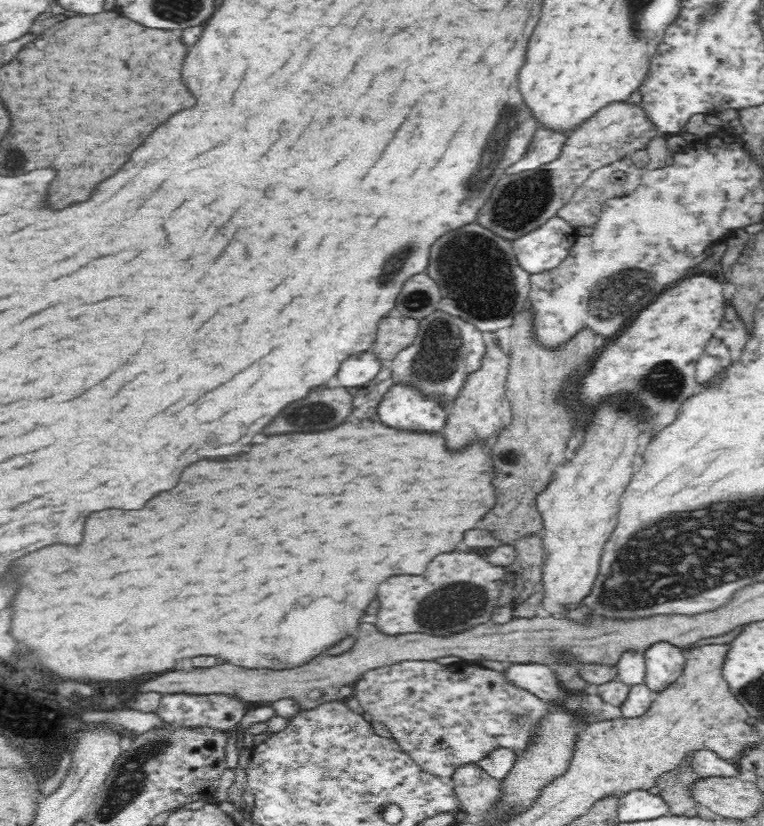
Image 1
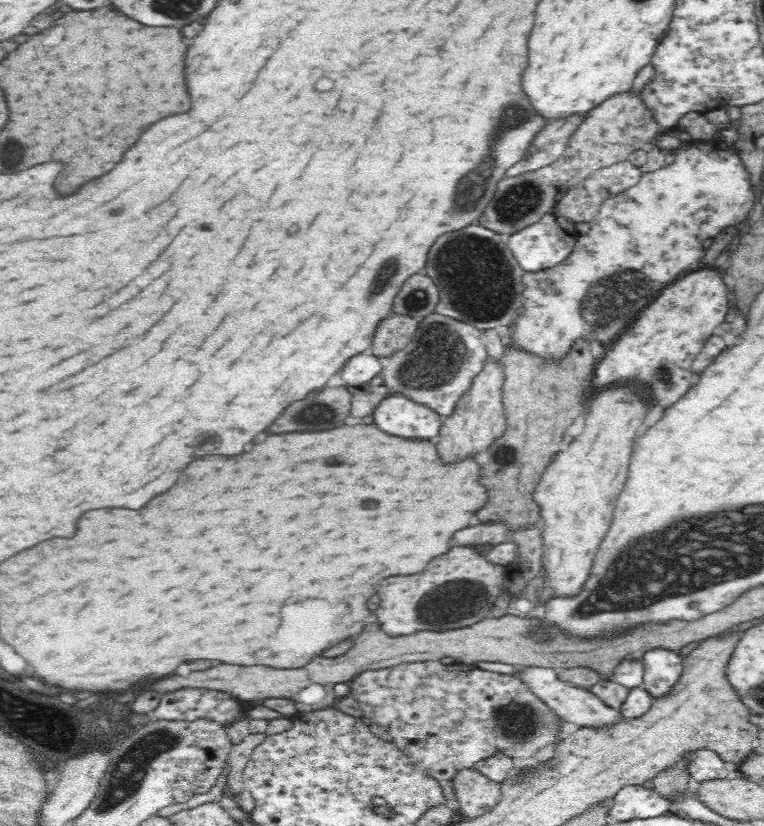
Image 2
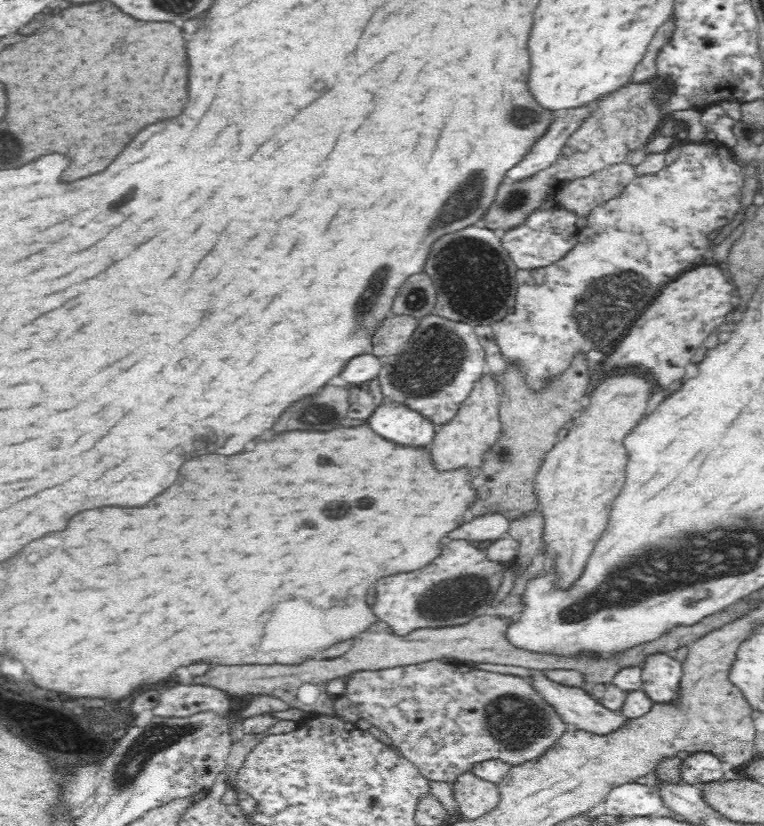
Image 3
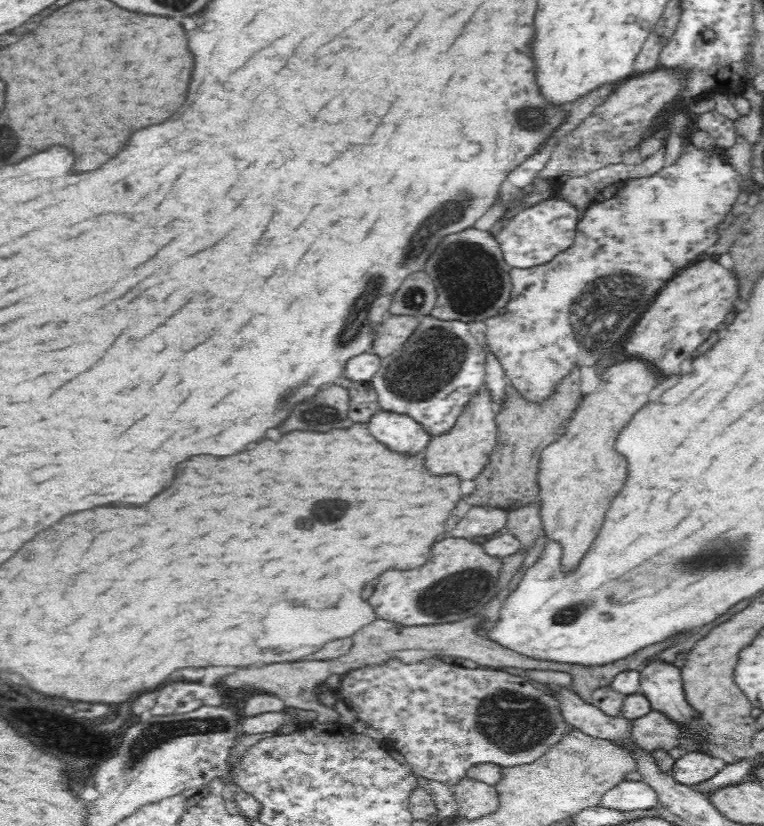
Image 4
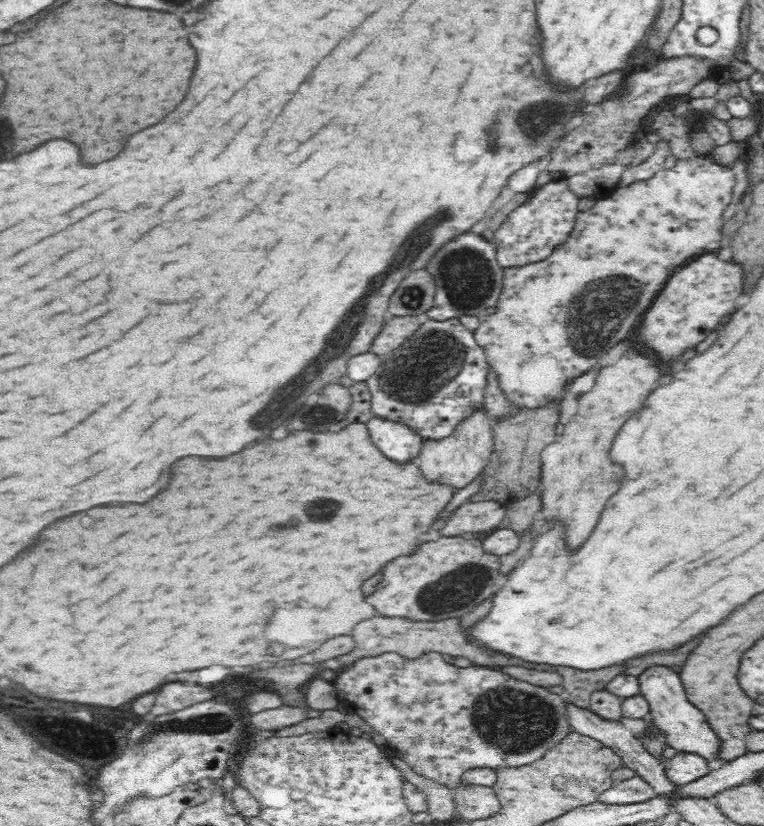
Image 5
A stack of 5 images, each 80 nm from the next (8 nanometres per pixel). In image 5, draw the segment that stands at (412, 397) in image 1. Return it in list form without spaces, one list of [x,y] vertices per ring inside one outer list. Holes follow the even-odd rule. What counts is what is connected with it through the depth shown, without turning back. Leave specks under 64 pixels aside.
[[[384,420],[368,421],[370,440],[372,444],[392,462],[404,464],[410,462],[414,456],[418,456],[418,450],[422,440],[415,432],[406,429],[403,424],[396,426],[396,422],[384,422]]]

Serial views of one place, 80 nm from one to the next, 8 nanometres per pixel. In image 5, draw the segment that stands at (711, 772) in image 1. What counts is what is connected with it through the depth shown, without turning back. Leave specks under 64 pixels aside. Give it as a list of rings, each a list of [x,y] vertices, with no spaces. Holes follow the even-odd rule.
[[[692,753],[676,754],[673,758],[665,759],[662,764],[666,778],[678,787],[711,771],[708,762]]]

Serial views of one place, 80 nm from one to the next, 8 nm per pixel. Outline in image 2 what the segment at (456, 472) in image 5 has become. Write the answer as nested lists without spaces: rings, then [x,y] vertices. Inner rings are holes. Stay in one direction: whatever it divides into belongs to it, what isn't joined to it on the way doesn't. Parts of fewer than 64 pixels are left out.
[[[486,360],[484,370],[479,372],[470,390],[456,404],[452,416],[441,420],[440,440],[436,442],[436,454],[444,464],[456,464],[466,458],[476,458],[504,434],[505,416],[501,401],[501,386],[504,382],[502,363]]]

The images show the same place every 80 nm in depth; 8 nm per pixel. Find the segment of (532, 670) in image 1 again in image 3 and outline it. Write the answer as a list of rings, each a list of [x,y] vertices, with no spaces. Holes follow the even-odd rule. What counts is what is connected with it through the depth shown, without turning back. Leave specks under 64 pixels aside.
[[[541,671],[536,676],[532,676],[530,683],[558,711],[562,720],[573,728],[597,734],[598,736],[608,736],[612,732],[618,732],[622,726],[626,726],[626,722],[629,720],[620,711],[612,712],[602,707],[595,700],[592,700],[590,694],[586,692],[586,688],[564,686],[554,682],[552,678],[544,676],[541,674]]]

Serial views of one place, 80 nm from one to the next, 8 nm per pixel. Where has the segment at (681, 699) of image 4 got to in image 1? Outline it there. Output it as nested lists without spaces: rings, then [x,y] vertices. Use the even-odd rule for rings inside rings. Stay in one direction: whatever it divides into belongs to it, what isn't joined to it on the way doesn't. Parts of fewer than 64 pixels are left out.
[[[658,643],[644,652],[644,683],[652,694],[664,692],[680,676],[685,665],[683,651],[671,644]]]

